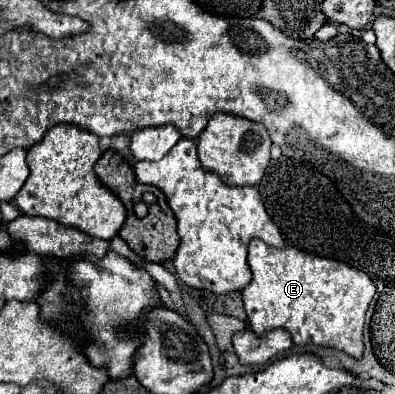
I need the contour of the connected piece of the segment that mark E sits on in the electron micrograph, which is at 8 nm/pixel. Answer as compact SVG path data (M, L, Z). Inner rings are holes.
M258 238L250 240L248 266L252 270L252 282L242 290L242 300L244 300L244 310L248 314L250 328L258 336L262 336L274 328L284 328L292 334L292 342L298 346L304 346L304 344L332 346L336 350L346 352L352 358L362 358L364 314L368 310L370 300L376 294L376 286L366 272L356 270L340 260L320 258L320 256L300 252L298 248L292 248L292 246L270 248Z

